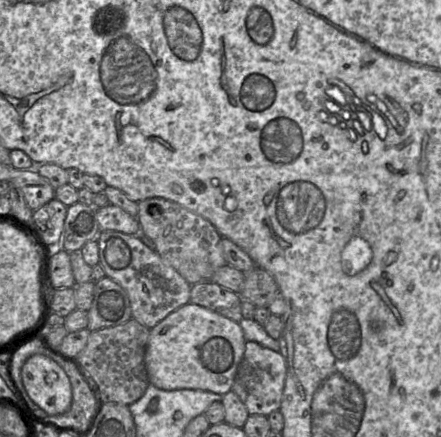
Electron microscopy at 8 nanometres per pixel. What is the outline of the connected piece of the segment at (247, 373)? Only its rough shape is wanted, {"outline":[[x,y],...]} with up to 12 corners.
{"outline":[[247,341],[231,390],[249,415],[280,408],[287,363]]}

